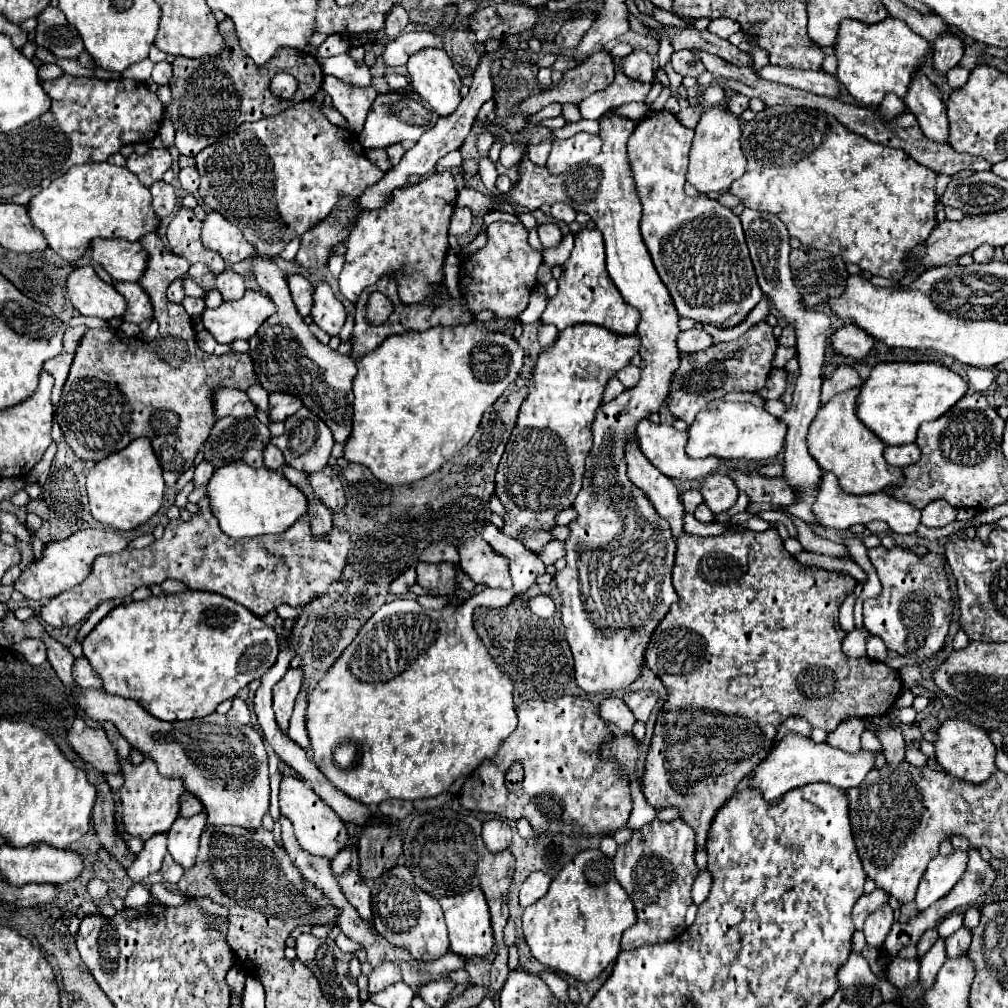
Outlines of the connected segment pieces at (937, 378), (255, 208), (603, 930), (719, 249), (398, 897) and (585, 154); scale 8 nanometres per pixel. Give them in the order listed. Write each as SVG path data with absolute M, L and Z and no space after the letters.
M878 363L862 383L856 399L858 419L886 445L914 443L920 423L944 415L960 397L966 395L966 381L948 367L926 363Z
M300 101L298 105L286 109L282 115L240 125L240 129L232 135L226 135L214 145L202 149L196 155L196 169L202 177L198 193L204 205L222 213L244 233L250 243L264 245L264 257L282 253L292 237L306 233L318 221L326 219L340 193L352 193L358 197L366 191L366 187L372 187L384 177L384 173L364 155L364 147L358 143L356 135L330 123L322 109L312 101Z
M588 849L578 853L578 857L574 857L574 861L570 861L570 865L566 865L552 879L548 893L542 899L538 899L534 905L526 907L522 915L524 939L532 955L552 971L562 971L584 983L596 979L608 967L608 963L618 957L620 937L634 923L636 923L634 903L630 901L626 889L622 889L622 885L616 881L610 857L606 857L598 849Z
M664 109L644 117L631 134L627 151L642 201L640 233L680 317L734 327L758 305L762 291L748 255L740 217L706 193L690 197L684 191L692 139L694 129L684 127L674 113Z
M396 865L390 873L382 873L378 881L368 881L372 891L372 919L374 927L394 945L406 947L414 957L422 961L434 961L448 953L448 935L446 923L436 897L422 893L418 885L414 885L414 877L406 865Z
M576 133L572 139L560 139L552 143L552 151L548 155L548 171L552 175L564 173L568 167L588 161L592 155L598 155L602 147L599 135Z

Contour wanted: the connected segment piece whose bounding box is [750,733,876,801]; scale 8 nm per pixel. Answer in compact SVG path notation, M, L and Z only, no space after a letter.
M788 733L778 745L774 745L772 753L754 769L754 779L750 787L760 789L766 801L778 799L786 791L814 781L824 781L840 789L850 789L858 787L864 781L866 773L874 767L874 761L876 751L860 749L858 753L846 753L842 749L832 749L828 743L814 743L812 739L802 737L798 733Z

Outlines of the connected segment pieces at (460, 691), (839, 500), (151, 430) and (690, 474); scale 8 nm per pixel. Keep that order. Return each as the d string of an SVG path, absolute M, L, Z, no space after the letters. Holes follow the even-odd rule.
M486 525L482 537L510 559L514 589L487 588L460 605L446 605L444 609L426 609L416 599L386 603L368 619L346 653L340 655L308 697L306 729L314 749L314 763L334 787L364 805L378 805L386 799L430 799L444 793L458 777L470 775L484 761L492 761L498 745L516 727L512 683L496 667L476 635L472 613L479 606L508 605L514 591L526 591L546 567L538 555L528 551L518 539L504 535L496 525ZM344 743L356 745L356 757L348 769L340 769L334 763L334 749Z
M824 473L818 499L812 507L814 515L824 527L832 529L850 529L856 523L870 523L870 521L886 521L894 533L914 533L920 525L920 509L914 509L914 505L906 505L904 501L898 501L886 493L876 495L850 495L840 489L836 477L832 473Z
M148 233L140 243L150 255L140 285L152 299L160 331L154 341L128 339L120 329L86 331L62 389L56 419L66 443L80 459L102 461L130 445L130 441L150 437L164 469L164 481L172 487L192 467L194 457L214 427L214 391L220 387L248 391L248 387L258 385L258 379L248 353L204 353L196 343L190 315L182 305L166 299L168 285L176 277L184 277L190 263L170 253L158 233Z
M640 421L636 427L638 435L638 445L642 453L648 457L650 463L654 463L664 475L670 479L680 479L680 481L692 481L692 479L704 479L710 475L710 471L716 471L718 467L734 467L734 461L718 459L718 457L704 457L704 459L692 459L686 457L686 437L688 431L676 431L672 425L654 425L652 421Z

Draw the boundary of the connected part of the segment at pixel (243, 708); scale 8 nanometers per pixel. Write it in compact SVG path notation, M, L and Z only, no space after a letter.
M234 697L234 701L232 701L232 709L228 711L226 717L228 717L228 719L234 719L234 721L240 721L240 723L248 723L248 721L250 721L248 705L246 705L240 697Z

